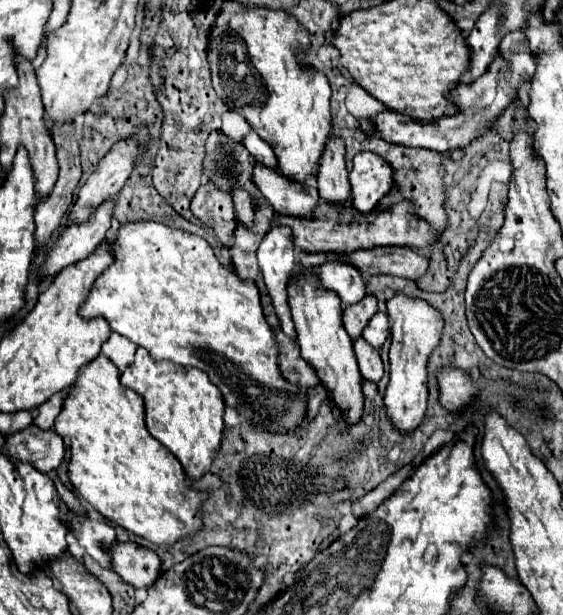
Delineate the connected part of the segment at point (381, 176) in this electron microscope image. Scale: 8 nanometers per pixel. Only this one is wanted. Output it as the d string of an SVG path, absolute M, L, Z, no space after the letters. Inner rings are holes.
M360 152L350 170L350 186L354 192L354 206L360 212L370 212L380 198L384 198L394 182L392 166L378 154Z

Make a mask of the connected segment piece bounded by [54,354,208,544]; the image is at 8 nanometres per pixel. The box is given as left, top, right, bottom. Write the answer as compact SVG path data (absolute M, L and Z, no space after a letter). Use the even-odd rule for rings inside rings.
M100 354L80 370L54 430L70 444L72 486L96 512L148 542L174 544L204 528L200 508L208 494L186 484L182 464L150 436L144 418L146 408L140 394L122 386L118 368Z

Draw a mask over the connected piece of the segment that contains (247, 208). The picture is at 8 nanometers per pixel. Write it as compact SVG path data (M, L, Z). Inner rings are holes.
M234 190L232 198L234 198L234 206L236 206L236 220L244 222L244 226L248 226L248 222L252 222L252 210L254 210L248 194L244 194L244 190Z

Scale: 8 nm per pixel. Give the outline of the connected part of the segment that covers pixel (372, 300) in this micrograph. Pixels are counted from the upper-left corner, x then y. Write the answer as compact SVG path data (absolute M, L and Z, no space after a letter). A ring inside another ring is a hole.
M368 294L362 302L356 302L352 306L344 308L344 328L346 332L356 338L362 334L368 320L378 312L378 298Z

